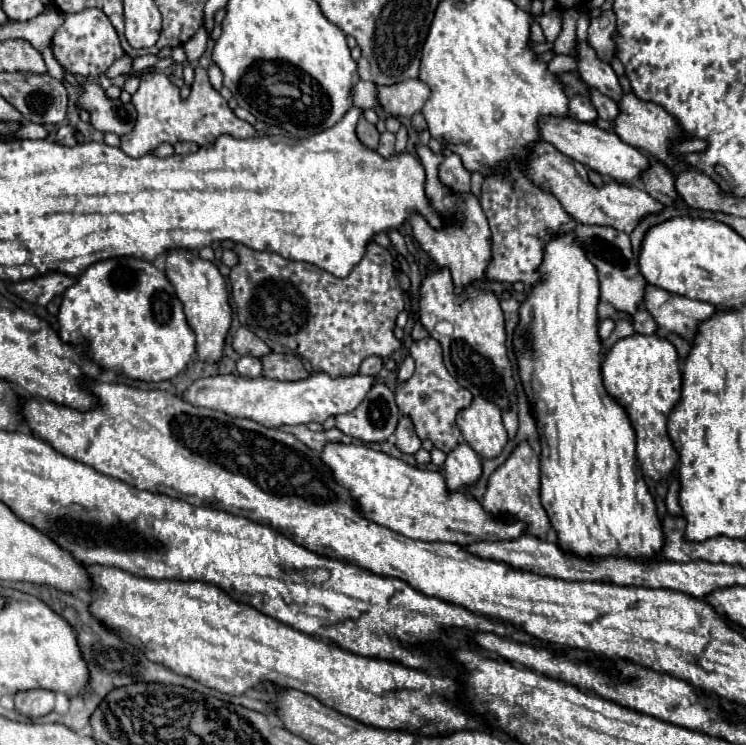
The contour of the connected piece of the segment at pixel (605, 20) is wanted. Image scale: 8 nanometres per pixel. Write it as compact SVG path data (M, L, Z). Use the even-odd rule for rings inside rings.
M611 10L601 12L601 16L593 18L589 24L587 42L597 50L597 56L603 62L611 62L611 58L615 56L615 44L611 40L613 32L615 32L615 14Z

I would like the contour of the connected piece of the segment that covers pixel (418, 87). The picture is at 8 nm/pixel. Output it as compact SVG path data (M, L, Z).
M403 80L391 86L377 86L379 106L395 118L411 118L429 98L429 88L421 80Z

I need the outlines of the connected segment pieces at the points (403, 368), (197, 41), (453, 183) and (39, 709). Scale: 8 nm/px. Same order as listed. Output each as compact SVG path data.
M407 356L407 358L405 358L405 362L399 366L399 372L397 372L397 384L407 382L407 380L413 376L413 370L415 370L413 358L411 358L411 356Z
M199 28L199 32L195 32L195 36L191 36L191 40L187 44L183 44L183 50L185 50L189 62L195 62L195 60L201 58L201 54L207 48L207 40L209 40L207 30Z
M451 154L443 160L443 164L439 166L439 178L445 186L457 192L469 192L469 172L463 168L457 154Z
M27 690L15 694L15 710L27 718L41 718L55 706L55 692L51 690Z

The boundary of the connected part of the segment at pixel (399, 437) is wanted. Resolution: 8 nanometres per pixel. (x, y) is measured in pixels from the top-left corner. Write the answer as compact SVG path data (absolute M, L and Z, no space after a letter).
M401 416L397 430L395 430L395 446L405 454L415 454L421 448L421 440L415 434L415 426L411 424L409 416Z

